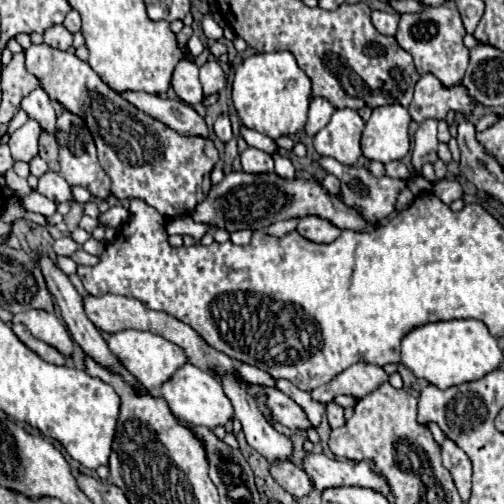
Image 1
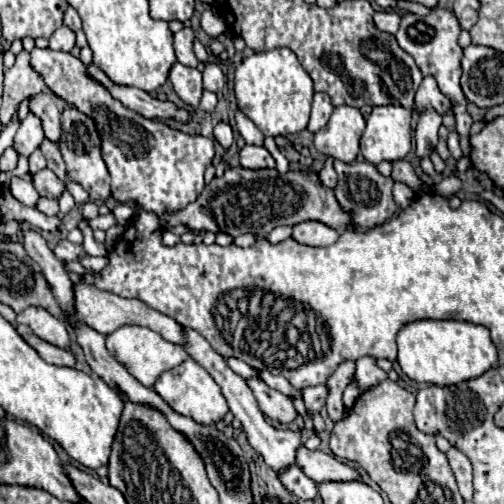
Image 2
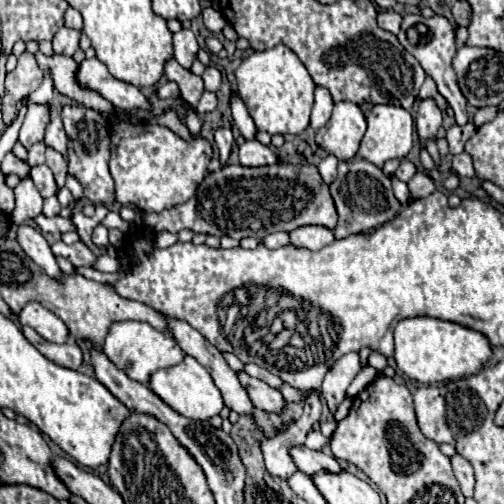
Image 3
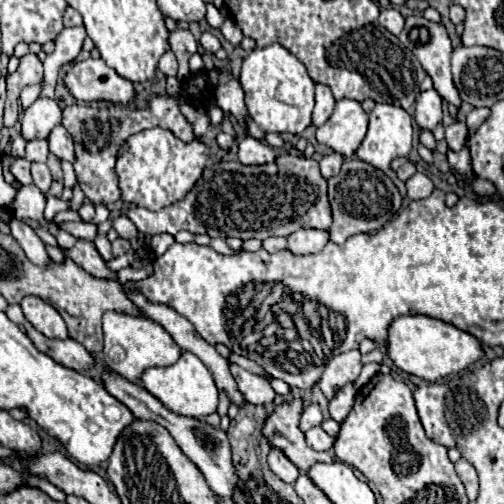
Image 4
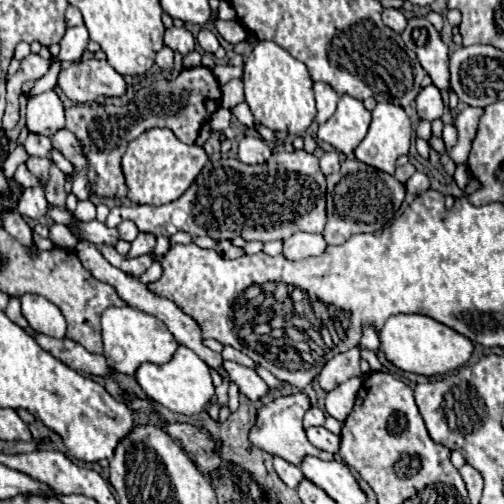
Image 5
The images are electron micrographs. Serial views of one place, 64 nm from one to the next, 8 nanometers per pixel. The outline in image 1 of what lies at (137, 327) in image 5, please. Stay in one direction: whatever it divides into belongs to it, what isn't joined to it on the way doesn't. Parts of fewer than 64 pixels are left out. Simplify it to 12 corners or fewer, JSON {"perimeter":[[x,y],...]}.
{"perimeter":[[120,330],[108,348],[150,392],[188,360],[158,334]]}

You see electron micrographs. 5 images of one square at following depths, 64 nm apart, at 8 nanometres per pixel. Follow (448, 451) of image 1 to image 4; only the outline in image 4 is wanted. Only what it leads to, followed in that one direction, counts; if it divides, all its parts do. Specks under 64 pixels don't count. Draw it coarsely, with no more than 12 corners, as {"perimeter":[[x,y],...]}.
{"perimeter":[[462,458],[456,472],[474,502],[480,488],[476,470]]}

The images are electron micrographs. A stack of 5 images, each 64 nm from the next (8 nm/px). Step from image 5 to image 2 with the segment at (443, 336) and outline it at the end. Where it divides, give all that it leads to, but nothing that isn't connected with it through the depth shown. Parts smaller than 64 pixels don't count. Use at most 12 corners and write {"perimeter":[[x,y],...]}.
{"perimeter":[[414,320],[398,364],[450,386],[484,374],[496,346],[484,326]]}

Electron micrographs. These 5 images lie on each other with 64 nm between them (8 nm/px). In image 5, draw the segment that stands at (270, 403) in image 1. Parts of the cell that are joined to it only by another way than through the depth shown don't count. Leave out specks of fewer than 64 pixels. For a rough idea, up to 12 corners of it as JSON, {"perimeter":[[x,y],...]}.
{"perimeter":[[224,360],[222,366],[250,400],[268,392],[252,368]]}

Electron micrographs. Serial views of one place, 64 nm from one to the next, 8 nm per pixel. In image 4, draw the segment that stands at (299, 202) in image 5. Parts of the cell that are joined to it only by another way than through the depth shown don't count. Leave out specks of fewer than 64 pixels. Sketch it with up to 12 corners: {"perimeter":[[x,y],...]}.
{"perimeter":[[212,162],[162,210],[112,210],[140,232],[288,238],[332,224],[318,162]]}

